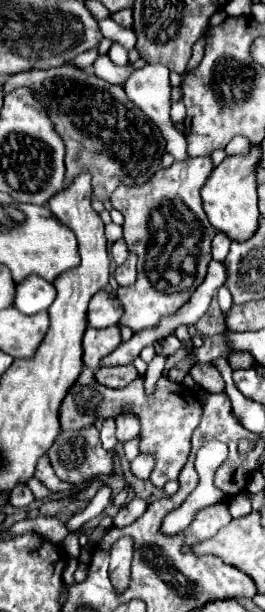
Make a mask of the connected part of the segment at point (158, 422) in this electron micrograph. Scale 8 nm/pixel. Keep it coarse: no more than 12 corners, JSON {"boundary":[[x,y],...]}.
{"boundary":[[84,368],[60,406],[62,430],[136,414],[150,482],[178,480],[202,418],[196,390],[160,376],[128,388]]}

